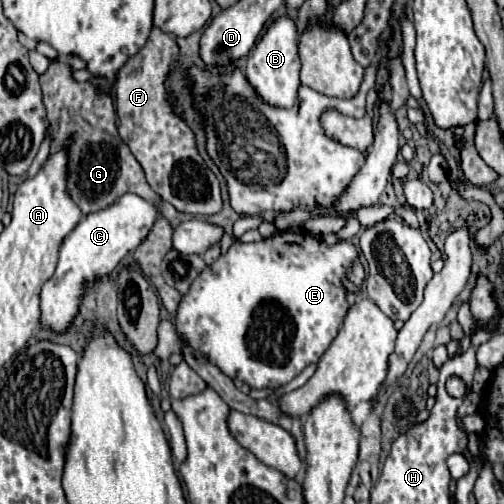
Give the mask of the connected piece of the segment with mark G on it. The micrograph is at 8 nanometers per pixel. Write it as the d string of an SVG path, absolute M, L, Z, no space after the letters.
M51 62L49 70L45 74L41 74L39 82L41 82L41 92L43 92L43 104L47 110L49 134L51 134L49 154L61 152L63 148L67 150L67 194L71 196L71 200L75 200L75 204L79 204L79 210L83 212L83 216L111 206L115 200L119 200L119 196L123 196L127 192L133 192L133 194L141 196L143 200L151 200L151 204L155 204L155 208L159 208L161 198L149 188L141 164L135 160L135 156L131 154L127 144L117 134L117 118L115 118L115 108L113 108L111 98L107 94L99 96L91 82L75 82L71 76L71 68L69 68L69 72L63 72L63 70L65 68L61 68L59 62Z

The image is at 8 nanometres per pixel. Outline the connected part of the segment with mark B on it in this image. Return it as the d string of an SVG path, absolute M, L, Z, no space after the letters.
M279 18L269 26L265 36L255 44L249 54L245 76L249 84L259 92L259 98L277 108L291 108L297 102L297 88L299 88L299 54L297 54L297 32L295 22L289 18Z

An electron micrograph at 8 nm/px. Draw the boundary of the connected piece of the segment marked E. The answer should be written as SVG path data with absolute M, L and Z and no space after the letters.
M277 232L273 238L265 238L265 240L253 242L253 244L235 242L225 256L219 256L219 260L215 260L211 266L207 266L197 276L197 280L191 284L191 290L181 298L181 304L179 304L179 310L177 310L177 316L175 316L175 328L189 342L191 348L195 348L203 356L207 356L229 378L239 378L245 384L249 384L251 388L279 388L279 386L285 386L297 374L301 374L301 370L305 366L317 362L323 356L323 352L329 348L329 344L335 340L335 336L337 336L337 332L343 324L343 318L349 310L349 304L347 304L347 298L345 298L345 286L343 286L345 270L353 264L355 258L357 258L357 250L347 240L339 240L335 246L327 246L321 238L309 236L305 232Z

